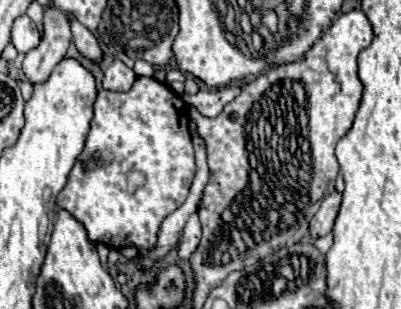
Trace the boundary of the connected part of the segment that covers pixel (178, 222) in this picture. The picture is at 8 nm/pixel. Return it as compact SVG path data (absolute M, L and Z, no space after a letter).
M200 135L192 137L192 145L194 145L194 151L196 151L196 165L198 165L198 171L196 171L196 177L194 177L194 183L192 183L192 189L190 189L190 195L186 199L186 203L176 209L174 213L170 213L164 221L162 221L162 227L160 227L160 233L158 233L158 243L156 243L156 249L152 253L148 253L144 259L142 259L142 265L144 267L150 267L156 259L162 259L170 247L180 239L182 235L182 229L188 221L188 217L198 209L198 203L200 203L200 197L202 197L202 191L204 191L204 185L208 181L208 165L206 165L206 143Z

